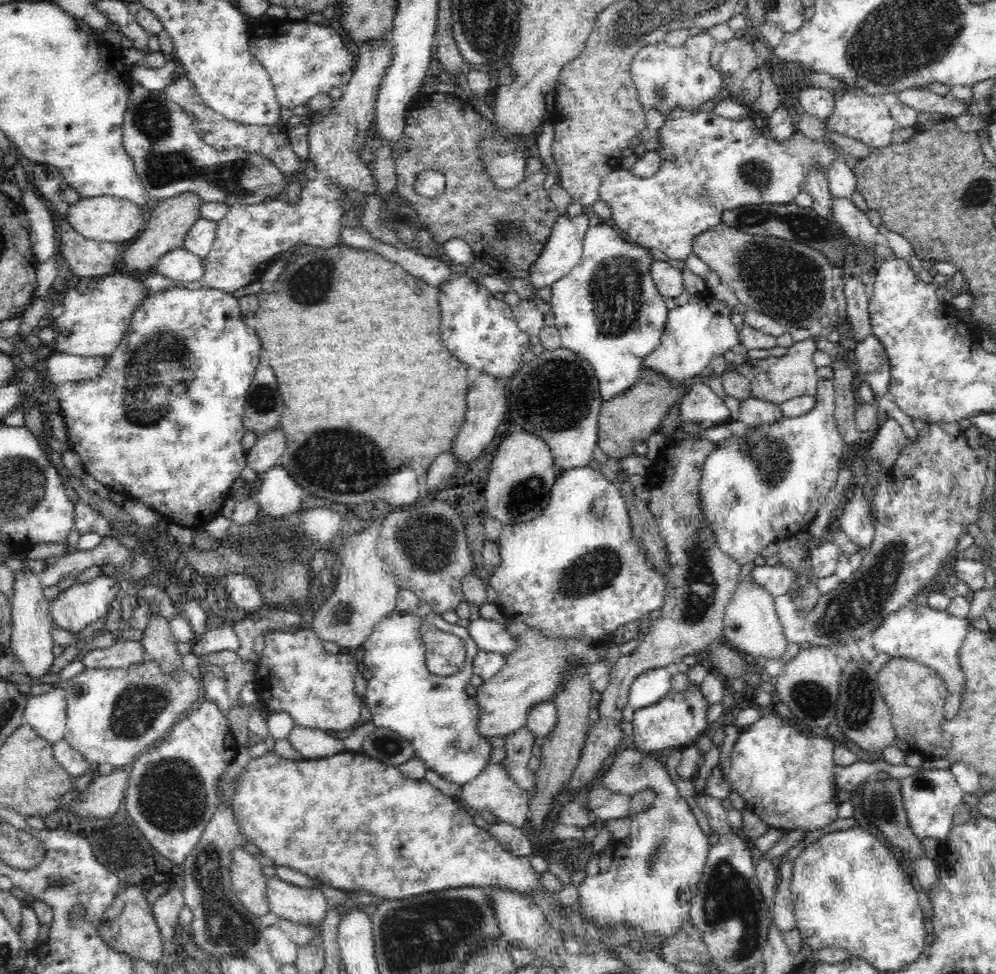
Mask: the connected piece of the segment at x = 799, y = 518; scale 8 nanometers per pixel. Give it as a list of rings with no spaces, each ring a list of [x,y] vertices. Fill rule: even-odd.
[[[820,378],[815,398],[817,398],[817,401],[814,408],[810,412],[796,418],[782,417],[772,424],[763,424],[756,430],[748,430],[748,428],[741,425],[733,425],[731,428],[732,434],[725,438],[724,441],[719,442],[717,449],[706,457],[707,461],[703,464],[702,482],[700,482],[700,499],[703,500],[704,516],[707,516],[708,527],[716,526],[716,538],[720,538],[720,551],[724,550],[724,554],[732,554],[732,559],[736,558],[738,563],[742,564],[742,567],[758,558],[771,542],[779,543],[784,538],[796,536],[799,532],[806,532],[812,520],[816,517],[818,510],[828,500],[828,494],[836,486],[844,444],[842,444],[843,438],[839,433],[836,419],[834,419],[835,388],[833,381]]]

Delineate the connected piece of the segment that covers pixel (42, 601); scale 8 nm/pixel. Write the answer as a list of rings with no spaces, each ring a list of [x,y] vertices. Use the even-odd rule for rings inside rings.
[[[22,570],[14,575],[11,596],[12,635],[10,649],[20,662],[22,672],[40,678],[48,674],[54,660],[52,648],[52,624],[49,602],[44,597],[40,575],[30,570]]]

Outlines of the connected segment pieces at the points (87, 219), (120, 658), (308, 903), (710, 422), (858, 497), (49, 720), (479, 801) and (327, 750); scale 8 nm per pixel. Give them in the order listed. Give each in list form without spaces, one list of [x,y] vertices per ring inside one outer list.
[[[116,197],[80,198],[69,206],[67,221],[80,233],[80,236],[98,242],[129,243],[144,228],[144,211],[137,204]]]
[[[120,636],[109,648],[94,650],[80,655],[86,669],[127,669],[130,665],[139,665],[146,660],[146,652],[140,641],[124,640]]]
[[[277,876],[266,878],[266,884],[272,914],[302,926],[322,926],[329,906],[318,885],[312,888],[298,887]]]
[[[701,373],[693,376],[687,383],[689,383],[689,390],[679,402],[677,426],[679,422],[699,422],[705,428],[710,428],[728,422],[729,416],[731,415],[729,408],[725,405],[722,398],[707,385],[707,380],[701,376]]]
[[[852,490],[850,500],[844,506],[839,526],[842,532],[854,543],[857,551],[866,552],[874,540],[875,529],[871,516],[871,498],[866,498],[864,490]]]
[[[60,687],[55,692],[29,698],[23,720],[50,745],[64,739],[67,720],[65,689]]]
[[[502,762],[488,765],[480,775],[463,784],[458,791],[464,800],[464,804],[468,804],[470,810],[474,813],[486,810],[486,812],[494,814],[499,822],[512,824],[520,828],[524,822],[527,822],[530,793],[527,790],[522,790],[510,775],[511,772],[508,771],[508,767],[504,767]]]
[[[294,726],[286,739],[302,754],[304,759],[326,758],[346,751],[343,739],[320,729]]]

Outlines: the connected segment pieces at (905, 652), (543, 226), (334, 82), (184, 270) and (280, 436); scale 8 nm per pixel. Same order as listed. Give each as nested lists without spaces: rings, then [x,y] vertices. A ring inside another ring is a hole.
[[[910,601],[898,612],[893,612],[890,617],[886,618],[880,627],[870,632],[867,639],[878,653],[885,652],[891,657],[914,660],[936,671],[948,687],[944,718],[952,720],[959,710],[965,687],[962,646],[969,626],[970,623],[966,621],[966,618],[951,616],[946,610],[934,610],[928,604],[918,607]]]
[[[450,93],[420,94],[410,105],[404,135],[397,150],[391,153],[397,176],[396,192],[409,202],[418,220],[431,233],[434,239],[432,246],[435,249],[439,249],[447,239],[462,239],[470,245],[475,258],[480,258],[497,272],[530,270],[532,262],[536,262],[538,254],[550,238],[553,224],[560,215],[551,201],[549,186],[544,183],[548,167],[528,150],[528,157],[525,158],[526,174],[522,184],[514,189],[496,188],[492,177],[488,176],[484,165],[481,164],[480,152],[477,152],[481,139],[486,139],[492,130],[492,121],[476,112],[467,100]],[[424,170],[437,170],[444,175],[445,187],[442,194],[430,198],[416,192],[416,176]]]
[[[268,17],[256,23],[250,34],[250,52],[268,72],[281,108],[296,109],[316,94],[329,94],[332,88],[342,88],[355,72],[354,51],[330,25]]]
[[[180,247],[168,252],[157,262],[154,272],[159,272],[180,286],[196,286],[204,274],[202,257]]]
[[[276,426],[257,436],[254,446],[248,450],[246,465],[261,475],[279,464],[278,460],[285,450],[284,431],[280,426]]]

